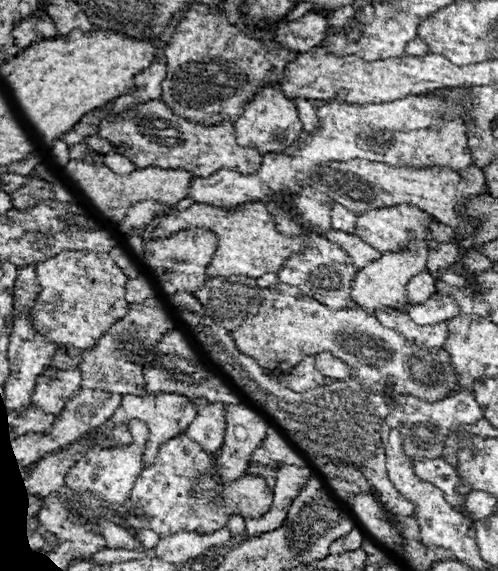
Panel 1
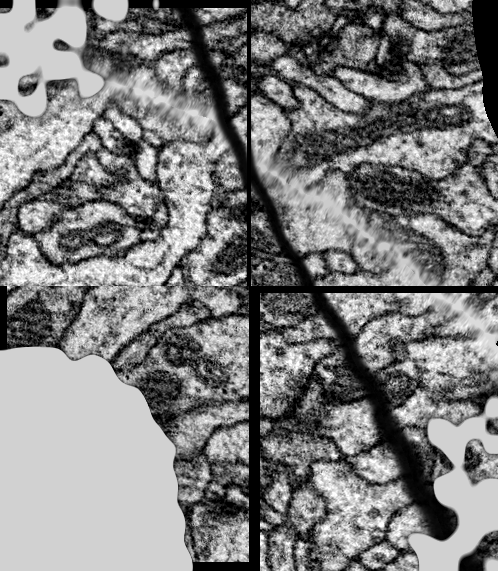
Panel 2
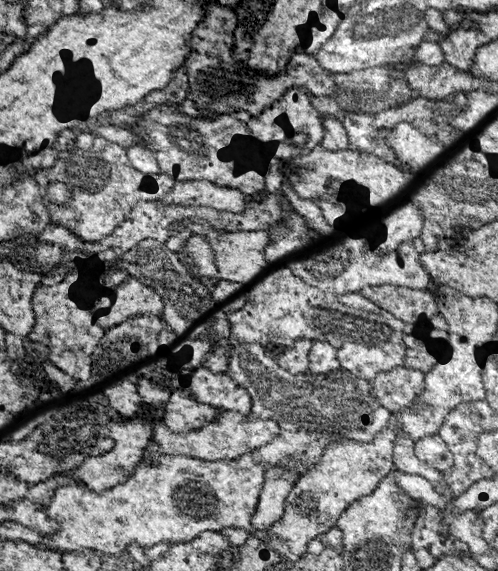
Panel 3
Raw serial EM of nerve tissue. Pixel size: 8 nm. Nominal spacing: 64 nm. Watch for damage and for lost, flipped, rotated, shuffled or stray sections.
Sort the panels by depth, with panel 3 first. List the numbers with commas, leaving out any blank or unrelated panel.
3, 1, 2

